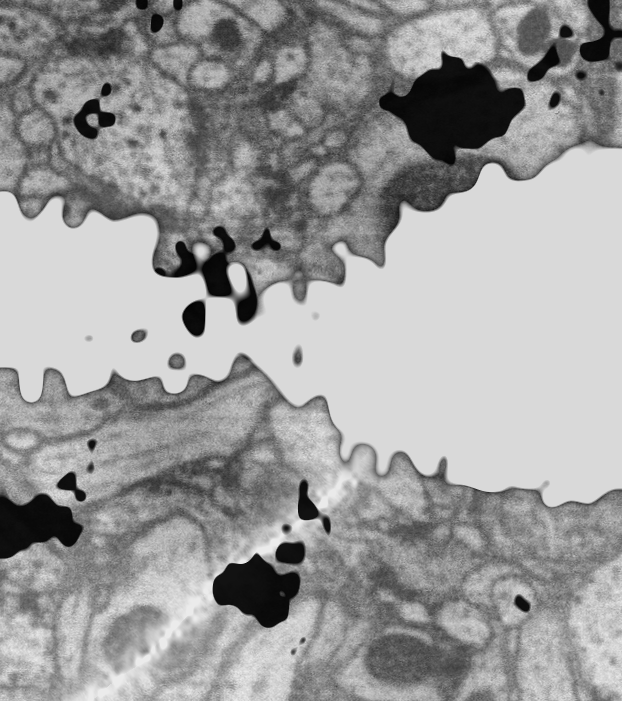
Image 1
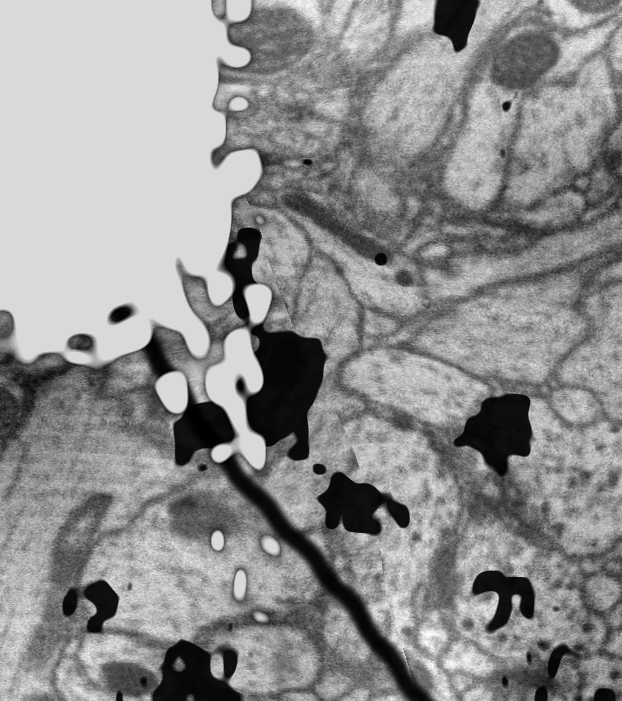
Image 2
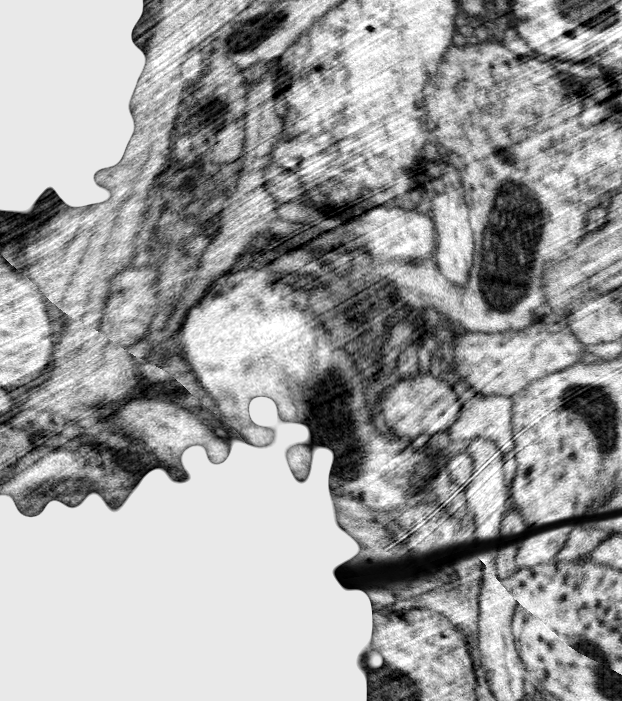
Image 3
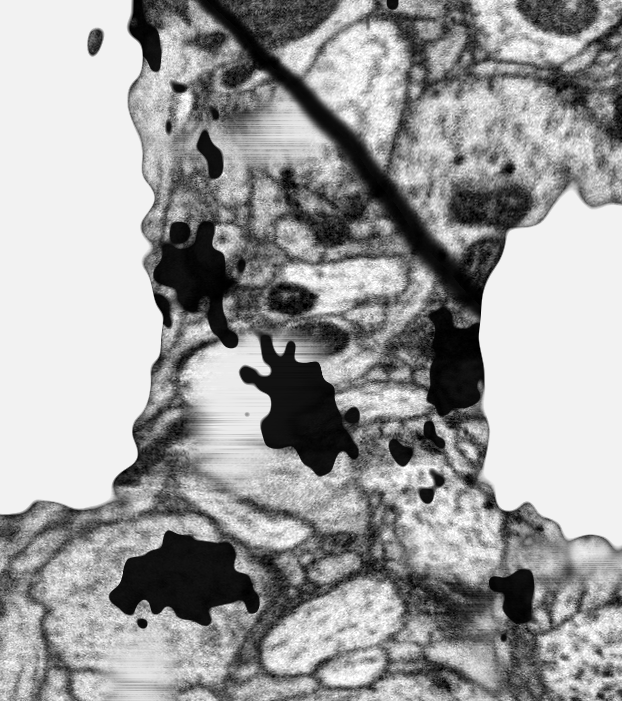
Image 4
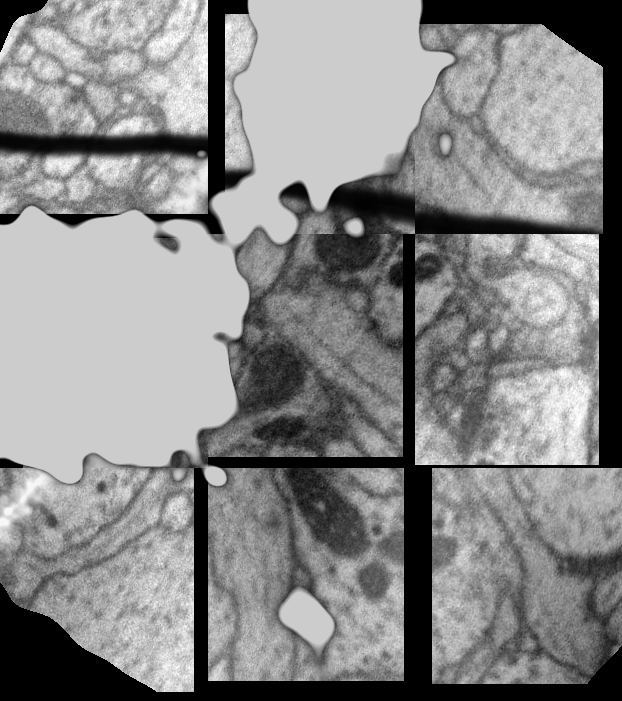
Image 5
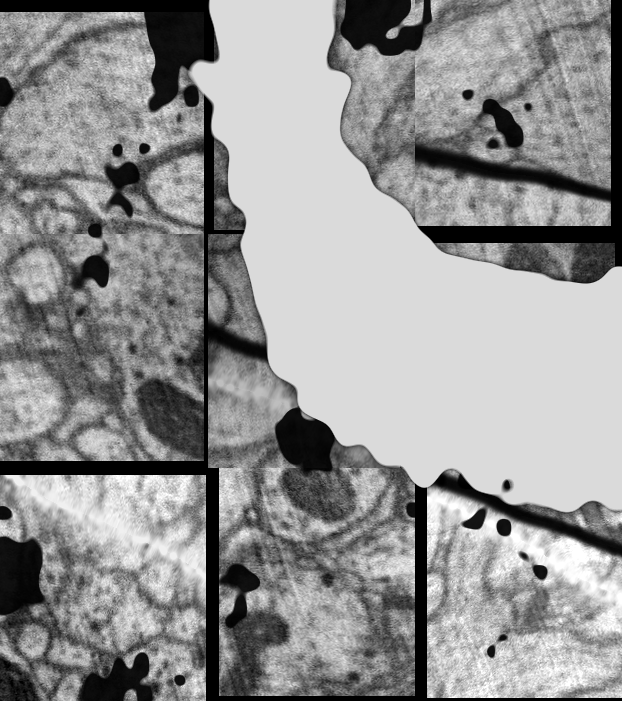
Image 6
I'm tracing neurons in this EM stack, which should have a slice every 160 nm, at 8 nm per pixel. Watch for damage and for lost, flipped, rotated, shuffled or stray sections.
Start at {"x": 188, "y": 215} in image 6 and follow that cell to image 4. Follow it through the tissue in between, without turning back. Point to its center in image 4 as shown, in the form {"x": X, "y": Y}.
{"x": 361, "y": 612}

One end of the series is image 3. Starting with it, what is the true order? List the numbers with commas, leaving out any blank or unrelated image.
3, 4, 5, 6, 2, 1

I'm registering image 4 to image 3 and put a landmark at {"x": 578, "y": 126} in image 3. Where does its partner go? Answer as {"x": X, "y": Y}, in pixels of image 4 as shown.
{"x": 564, "y": 143}

